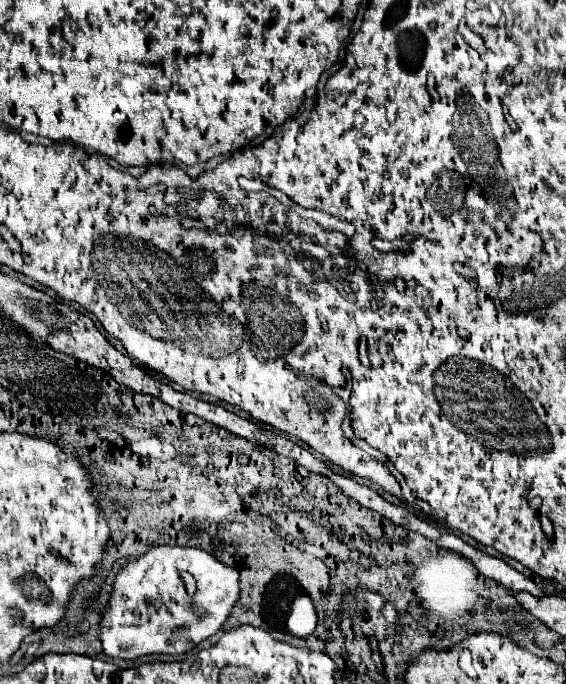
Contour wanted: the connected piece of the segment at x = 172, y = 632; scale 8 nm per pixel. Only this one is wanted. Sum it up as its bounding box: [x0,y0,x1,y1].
[99,546,239,660]

